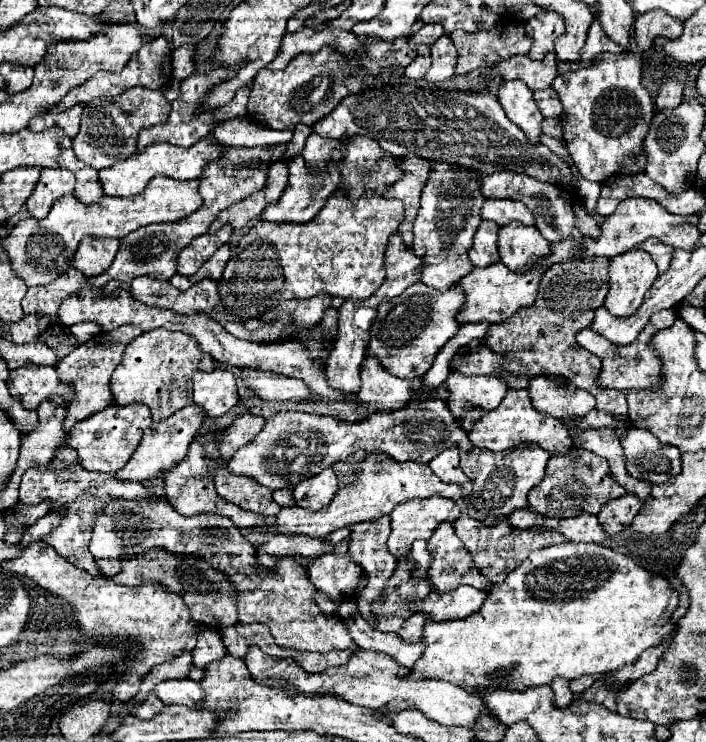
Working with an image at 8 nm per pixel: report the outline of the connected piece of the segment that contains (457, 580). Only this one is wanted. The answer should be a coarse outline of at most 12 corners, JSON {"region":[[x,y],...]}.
{"region":[[440,524],[426,544],[432,552],[428,580],[450,592],[462,584],[492,586],[472,554]]}

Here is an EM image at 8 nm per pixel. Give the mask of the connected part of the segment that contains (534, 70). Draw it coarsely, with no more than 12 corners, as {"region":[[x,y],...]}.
{"region":[[556,54],[544,60],[514,56],[494,66],[492,78],[522,80],[530,90],[556,78]]}

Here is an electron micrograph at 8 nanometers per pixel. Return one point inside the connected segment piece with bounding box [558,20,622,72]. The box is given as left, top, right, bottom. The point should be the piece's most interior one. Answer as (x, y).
(597, 41)

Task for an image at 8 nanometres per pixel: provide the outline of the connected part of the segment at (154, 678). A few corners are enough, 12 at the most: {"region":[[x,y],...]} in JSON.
{"region":[[188,652],[168,660],[140,682],[140,692],[128,706],[140,704],[164,680],[188,678]]}

